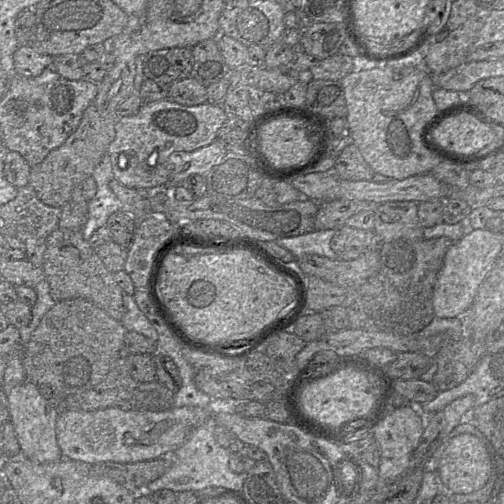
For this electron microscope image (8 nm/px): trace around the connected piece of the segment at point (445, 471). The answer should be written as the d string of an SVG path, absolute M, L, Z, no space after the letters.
M463 433L446 440L446 449L436 462L436 472L449 493L469 494L487 483L492 460L478 437Z

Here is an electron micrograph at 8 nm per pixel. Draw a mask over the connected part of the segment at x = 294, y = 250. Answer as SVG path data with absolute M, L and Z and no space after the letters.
M326 229L320 231L312 231L302 235L279 238L274 240L277 245L284 247L292 255L302 257L304 255L318 255L326 257L330 260L336 260L337 255L330 247L330 240L336 229Z

